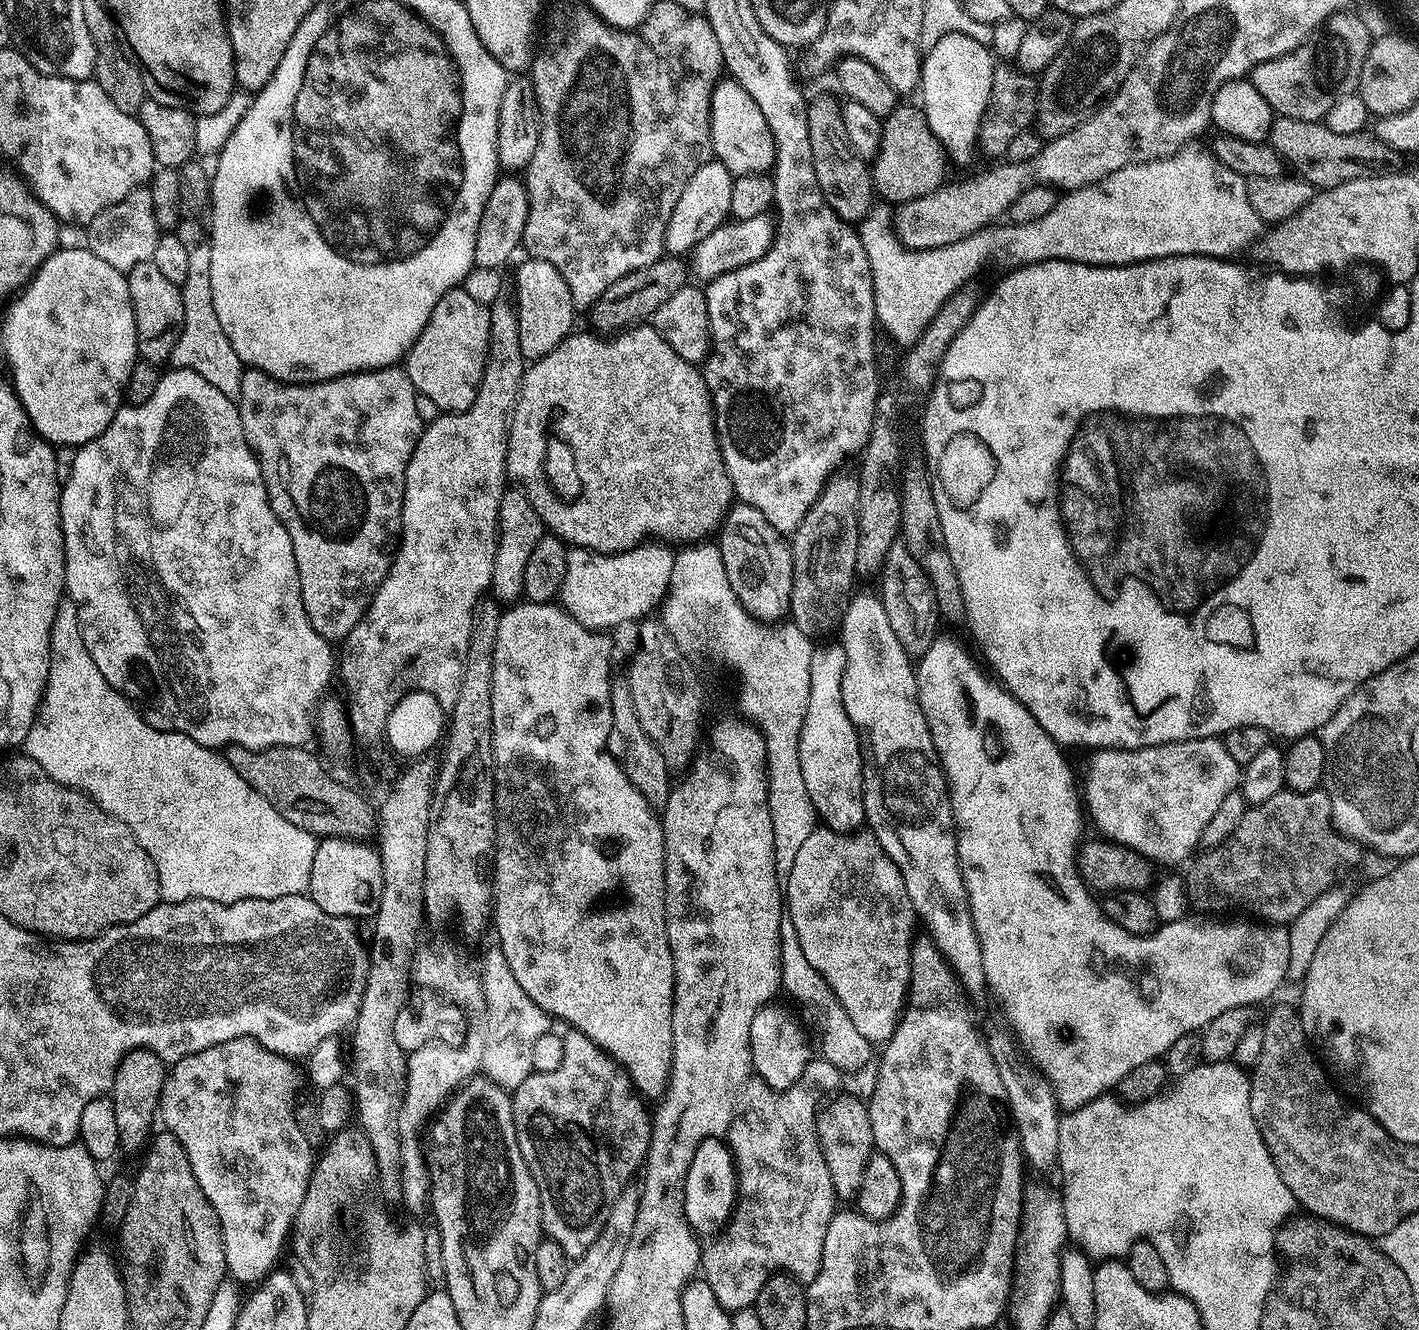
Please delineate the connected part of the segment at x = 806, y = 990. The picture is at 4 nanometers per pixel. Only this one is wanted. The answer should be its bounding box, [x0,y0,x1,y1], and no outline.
[780,922,874,1073]

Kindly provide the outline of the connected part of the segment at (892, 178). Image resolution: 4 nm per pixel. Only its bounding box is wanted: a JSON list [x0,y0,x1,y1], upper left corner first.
[871,103,946,205]

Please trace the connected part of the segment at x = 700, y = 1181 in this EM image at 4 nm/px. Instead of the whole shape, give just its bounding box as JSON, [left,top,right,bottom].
[684,1137,738,1237]

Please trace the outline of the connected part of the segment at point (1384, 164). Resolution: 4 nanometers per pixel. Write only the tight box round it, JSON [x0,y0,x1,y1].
[1268,116,1398,190]

